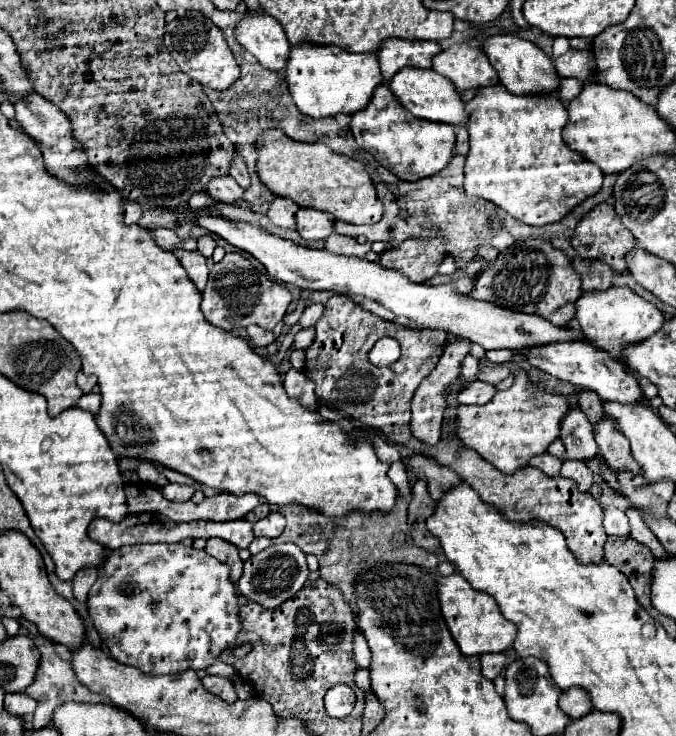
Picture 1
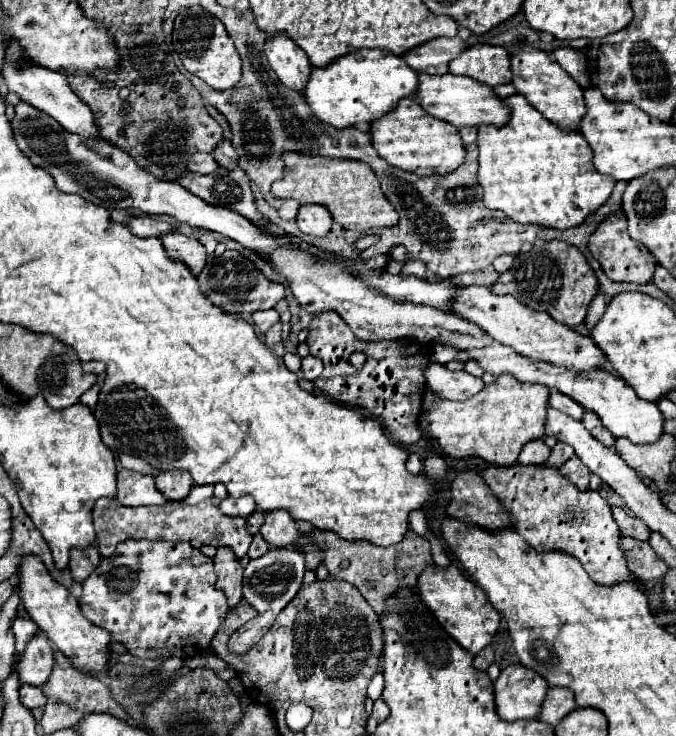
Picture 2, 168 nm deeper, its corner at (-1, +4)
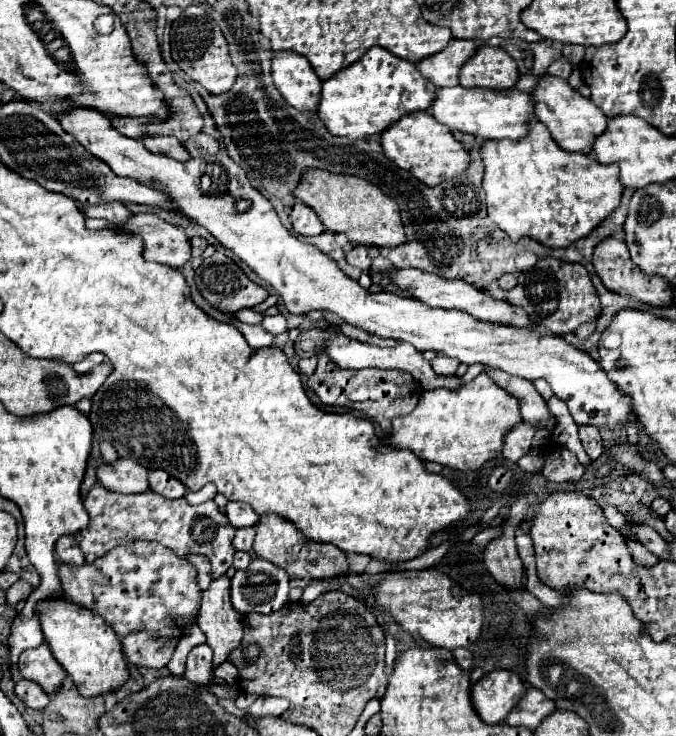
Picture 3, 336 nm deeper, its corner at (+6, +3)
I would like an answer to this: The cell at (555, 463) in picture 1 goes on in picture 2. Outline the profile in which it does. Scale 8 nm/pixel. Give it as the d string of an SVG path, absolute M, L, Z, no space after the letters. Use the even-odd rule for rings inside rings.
M532 440L522 448L518 462L520 464L544 464L548 456L550 456L550 448L542 440Z

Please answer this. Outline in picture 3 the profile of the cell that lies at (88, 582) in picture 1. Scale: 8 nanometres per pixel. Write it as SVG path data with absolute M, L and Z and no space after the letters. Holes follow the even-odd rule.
M75 535L59 537L55 543L55 553L57 553L57 559L67 565L83 565L85 563L85 555L83 555Z

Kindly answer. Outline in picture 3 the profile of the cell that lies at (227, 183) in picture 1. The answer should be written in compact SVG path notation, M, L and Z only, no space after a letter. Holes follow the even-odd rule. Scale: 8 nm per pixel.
M145 137L141 139L141 143L151 153L161 153L173 159L189 159L189 153L183 149L183 145L175 137L149 137L149 139Z

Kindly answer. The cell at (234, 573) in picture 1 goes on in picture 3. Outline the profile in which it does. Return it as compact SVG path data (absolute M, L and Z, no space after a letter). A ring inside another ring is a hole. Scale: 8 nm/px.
M219 577L211 581L209 589L203 591L201 609L197 615L197 625L207 635L207 645L213 649L213 665L227 661L233 649L241 645L243 639L243 617L233 613L229 601L229 579Z

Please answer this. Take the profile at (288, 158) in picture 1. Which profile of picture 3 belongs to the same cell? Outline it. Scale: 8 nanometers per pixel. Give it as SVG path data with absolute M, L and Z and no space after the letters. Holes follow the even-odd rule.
M311 169L303 175L299 187L295 189L295 197L319 215L325 229L329 229L331 233L345 233L351 245L397 247L407 241L399 205L391 197L387 197L379 187L365 179Z

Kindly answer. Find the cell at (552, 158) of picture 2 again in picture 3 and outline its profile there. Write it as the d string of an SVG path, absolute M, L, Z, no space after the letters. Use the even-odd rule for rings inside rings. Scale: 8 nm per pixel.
M531 121L529 135L517 141L485 141L481 147L481 157L485 163L483 189L487 193L487 213L493 223L497 223L511 241L531 237L545 247L559 249L569 247L575 241L587 237L601 221L619 207L621 195L625 191L619 181L617 165L601 165L589 155L567 153L555 145L551 133L541 121Z

